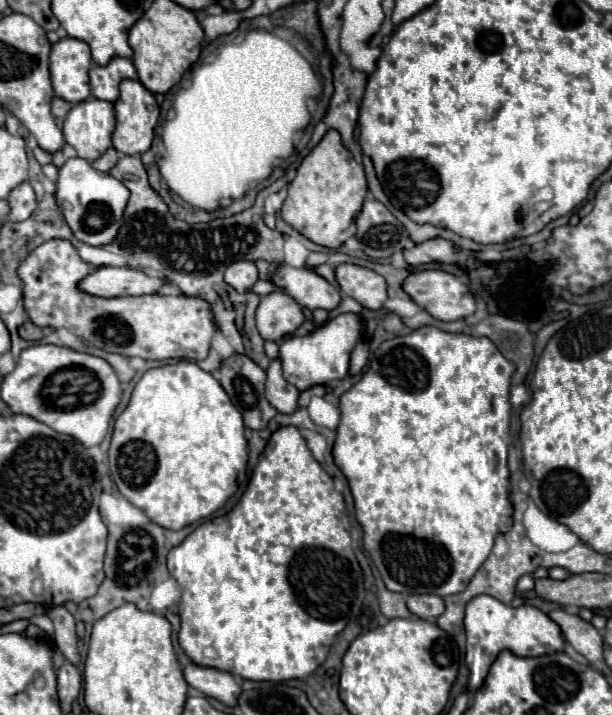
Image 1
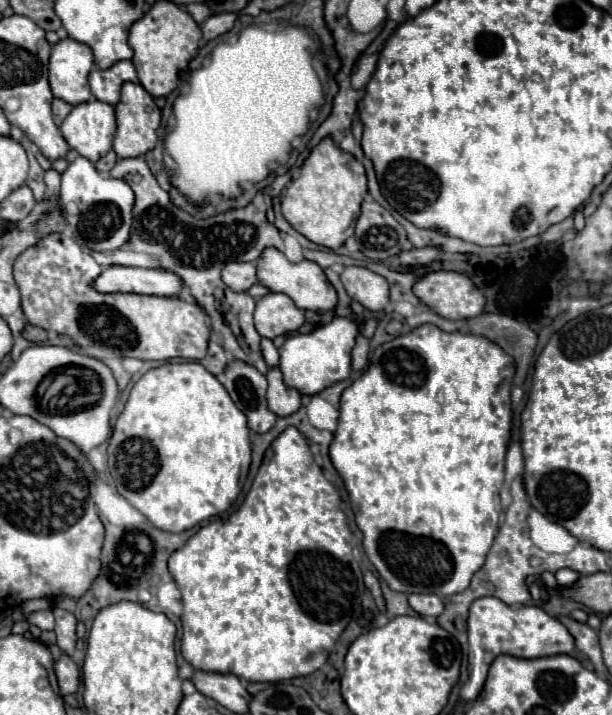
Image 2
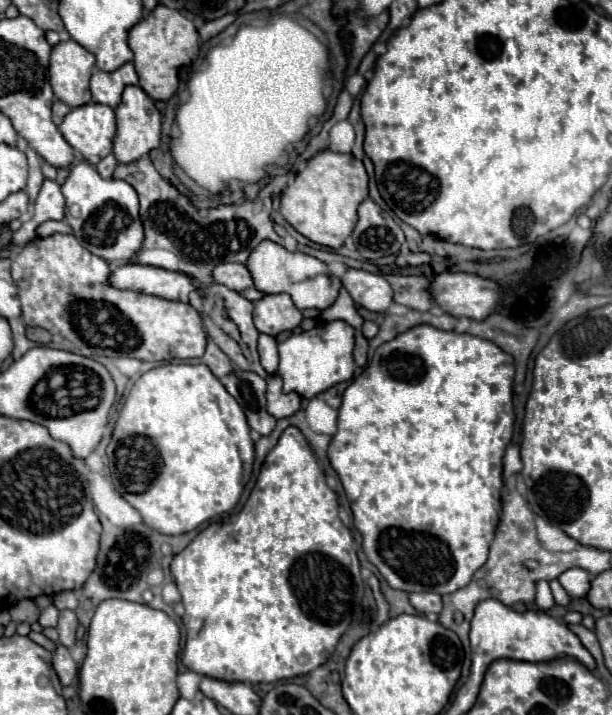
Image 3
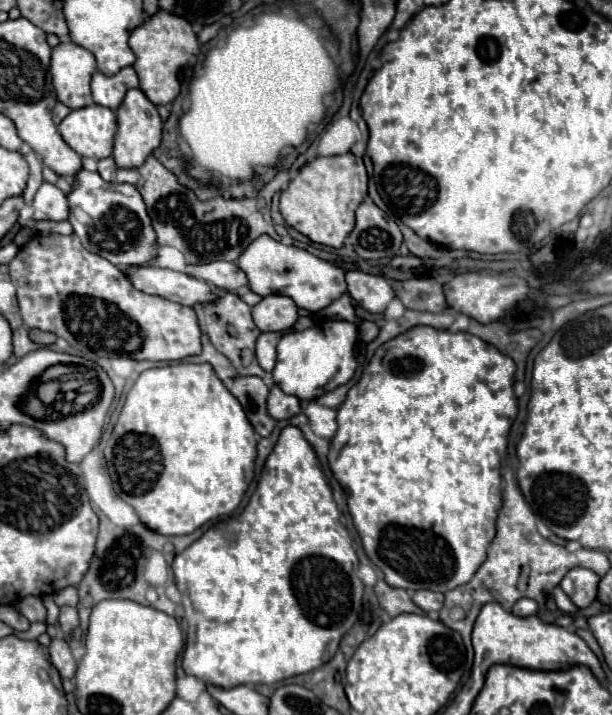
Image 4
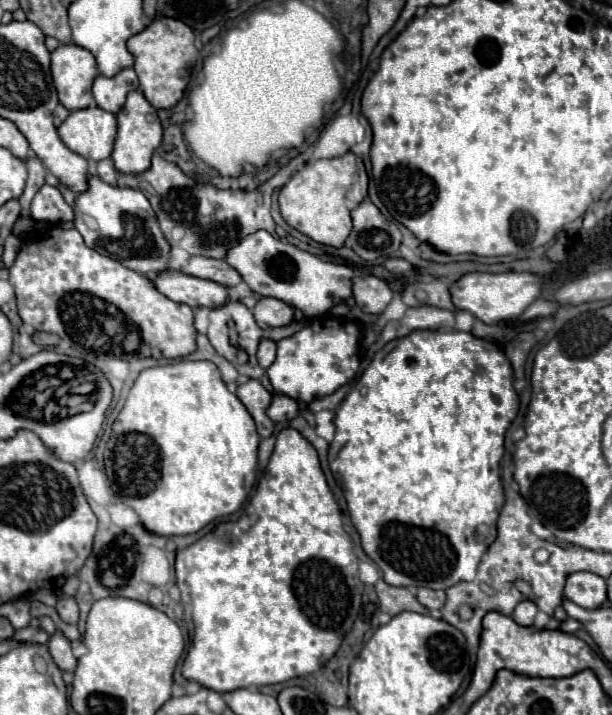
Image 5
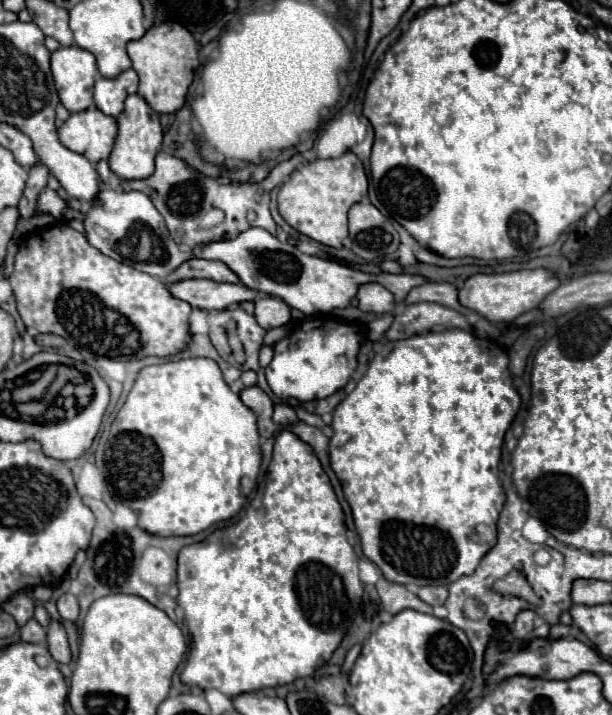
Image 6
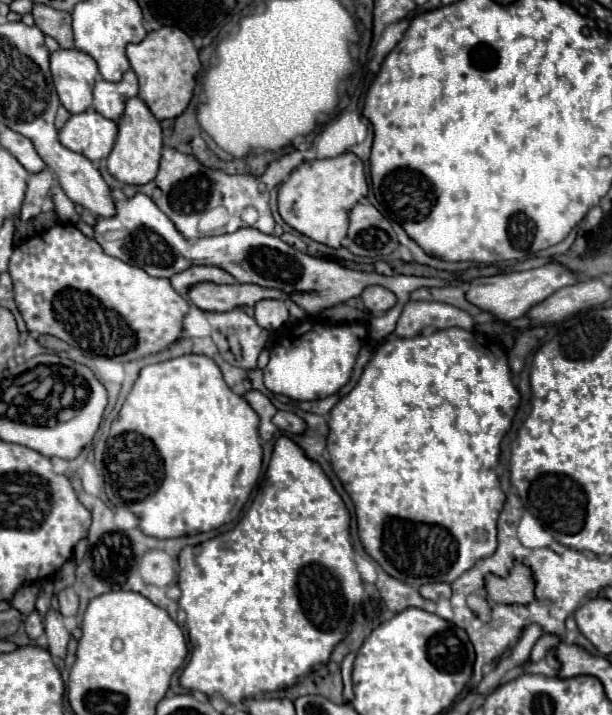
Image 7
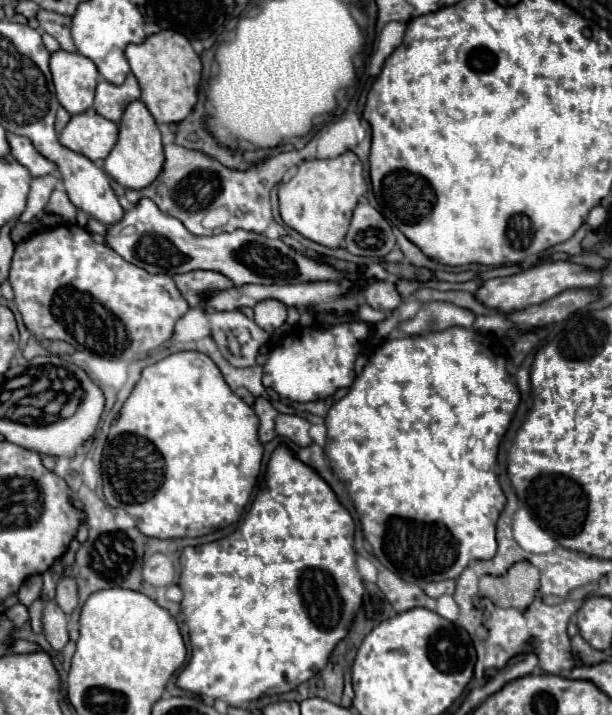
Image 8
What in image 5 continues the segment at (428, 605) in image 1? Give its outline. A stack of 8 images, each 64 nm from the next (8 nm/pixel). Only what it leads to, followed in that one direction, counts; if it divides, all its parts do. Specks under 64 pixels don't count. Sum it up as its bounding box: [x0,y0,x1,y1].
[416,588,446,610]

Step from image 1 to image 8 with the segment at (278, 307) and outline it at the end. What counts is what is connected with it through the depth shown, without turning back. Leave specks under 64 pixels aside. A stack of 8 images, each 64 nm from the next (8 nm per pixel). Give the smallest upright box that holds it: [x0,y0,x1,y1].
[254,300,286,332]

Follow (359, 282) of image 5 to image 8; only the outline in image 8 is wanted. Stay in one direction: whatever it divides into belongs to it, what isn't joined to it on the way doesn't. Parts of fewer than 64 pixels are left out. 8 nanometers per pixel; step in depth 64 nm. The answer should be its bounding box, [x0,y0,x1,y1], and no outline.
[364,280,402,312]

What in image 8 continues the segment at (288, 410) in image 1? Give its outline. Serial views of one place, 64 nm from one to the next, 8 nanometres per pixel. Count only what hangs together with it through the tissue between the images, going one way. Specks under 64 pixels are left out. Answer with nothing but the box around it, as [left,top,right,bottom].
[276,414,312,446]

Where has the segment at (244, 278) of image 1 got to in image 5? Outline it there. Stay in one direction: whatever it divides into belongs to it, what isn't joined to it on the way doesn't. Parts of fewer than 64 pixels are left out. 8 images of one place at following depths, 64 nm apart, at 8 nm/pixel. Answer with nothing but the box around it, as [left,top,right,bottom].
[180,256,242,288]

